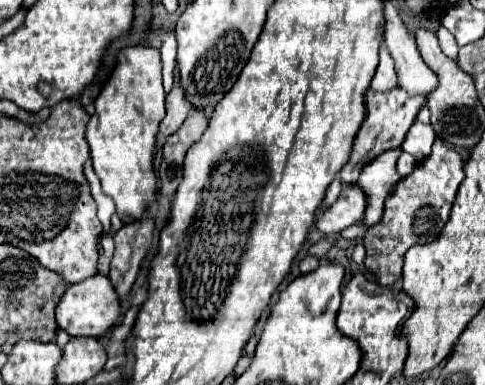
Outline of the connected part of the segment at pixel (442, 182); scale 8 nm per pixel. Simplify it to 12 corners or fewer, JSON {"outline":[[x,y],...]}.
{"outline":[[435,139],[363,237],[379,285],[441,233],[465,173]]}

